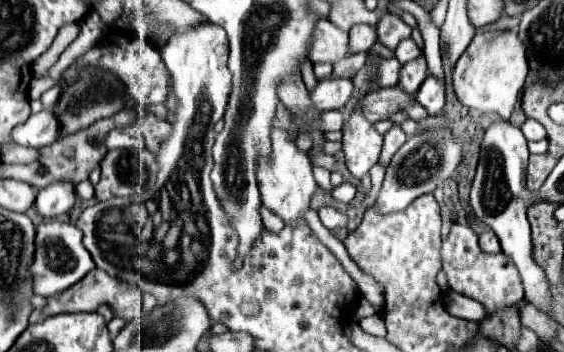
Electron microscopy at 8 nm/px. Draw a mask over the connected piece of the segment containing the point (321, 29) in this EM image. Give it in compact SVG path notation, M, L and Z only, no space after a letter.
M321 19L313 31L313 41L309 47L313 63L337 63L351 55L349 35L333 25L329 19Z

